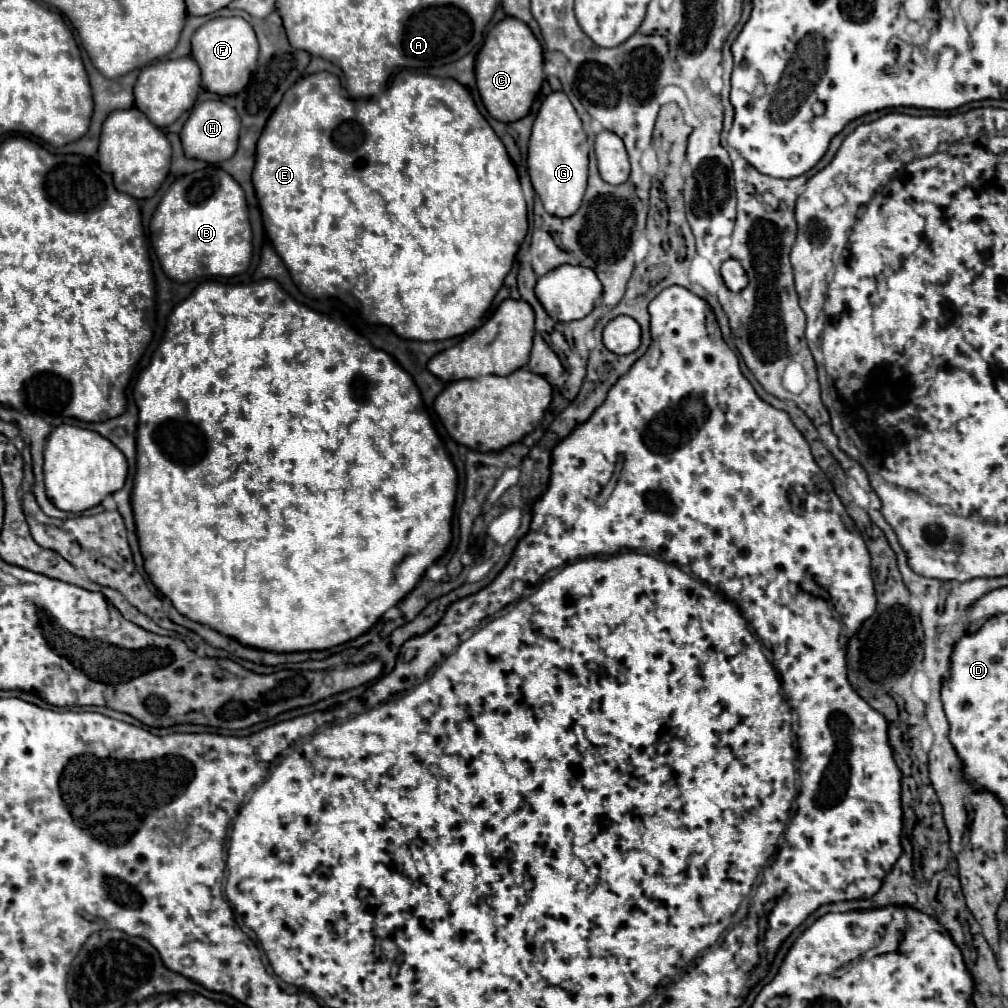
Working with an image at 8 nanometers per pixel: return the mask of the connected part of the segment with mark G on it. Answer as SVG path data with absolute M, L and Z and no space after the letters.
M564 91L550 93L538 111L528 141L528 173L550 215L564 219L578 211L588 179L588 143L582 121Z

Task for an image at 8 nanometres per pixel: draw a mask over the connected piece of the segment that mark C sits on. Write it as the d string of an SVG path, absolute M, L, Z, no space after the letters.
M506 17L494 25L476 57L476 81L488 113L498 121L518 121L528 115L544 81L544 57L538 39L520 19Z

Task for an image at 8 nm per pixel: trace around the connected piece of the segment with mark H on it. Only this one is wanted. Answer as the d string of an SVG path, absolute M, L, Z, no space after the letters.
M210 99L192 109L188 121L182 127L180 139L182 139L186 157L202 159L208 163L218 163L234 155L238 147L238 131L240 131L240 117L236 115L236 109L224 103L222 99Z

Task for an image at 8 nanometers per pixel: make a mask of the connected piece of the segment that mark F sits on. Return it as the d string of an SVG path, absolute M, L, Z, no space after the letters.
M216 17L204 23L192 37L192 57L202 69L202 85L222 97L240 93L254 69L258 59L258 39L248 21L242 17Z

